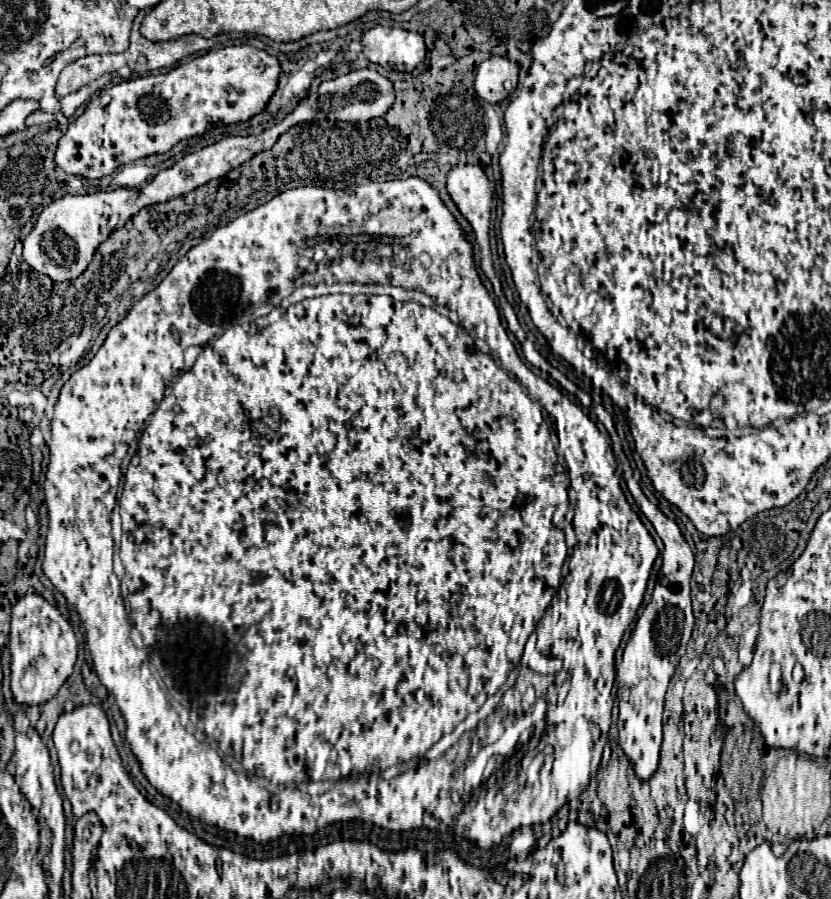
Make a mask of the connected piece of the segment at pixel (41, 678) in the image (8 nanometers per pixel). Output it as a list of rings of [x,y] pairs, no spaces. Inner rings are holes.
[[[25,594],[13,606],[11,634],[11,692],[19,704],[43,704],[57,694],[73,672],[77,660],[77,638],[61,612],[39,594]]]

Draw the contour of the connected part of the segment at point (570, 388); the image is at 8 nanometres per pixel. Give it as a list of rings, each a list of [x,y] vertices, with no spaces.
[[[552,367],[549,371],[549,375],[559,384],[561,389],[567,391],[568,393],[575,394],[578,390],[578,387],[558,369]]]

